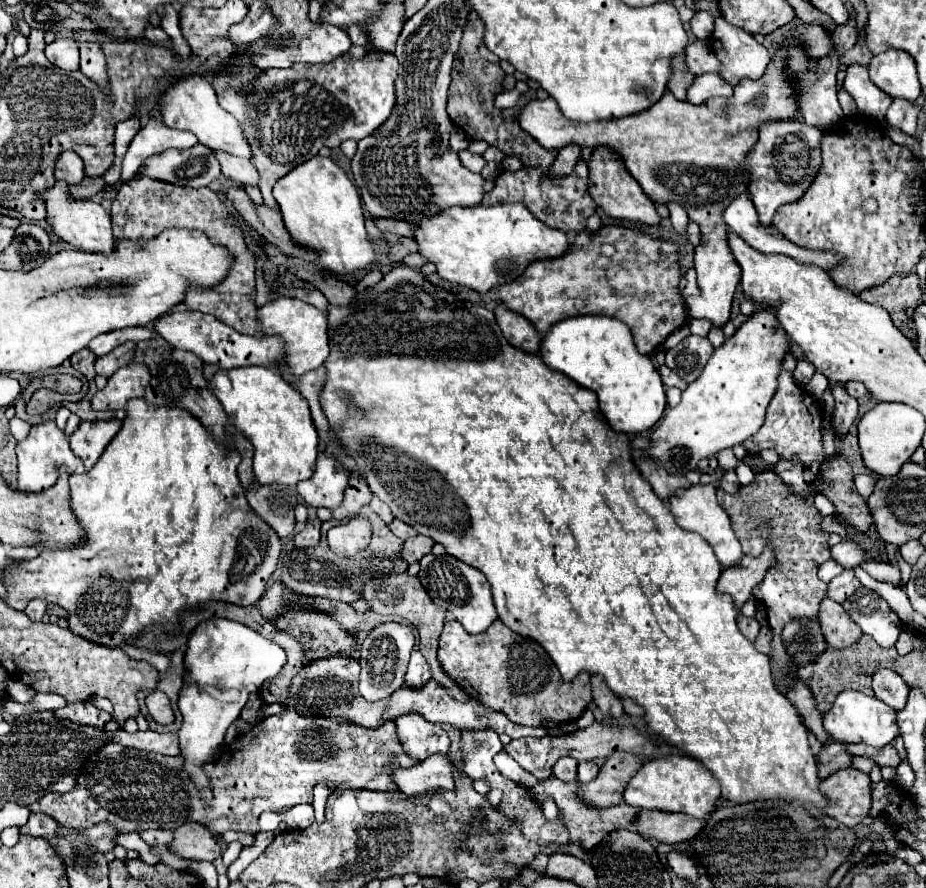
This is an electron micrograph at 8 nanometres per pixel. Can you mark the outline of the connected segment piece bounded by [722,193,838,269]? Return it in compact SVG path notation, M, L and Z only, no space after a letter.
M746 193L738 195L722 213L724 223L738 233L750 247L762 251L762 253L784 253L794 257L796 261L802 263L812 263L818 265L822 269L828 269L830 265L834 265L834 261L838 261L834 255L830 253L820 253L820 251L808 251L808 249L800 249L794 243L786 241L782 235L778 235L772 225L770 227L762 227L756 215L756 209L750 201L750 197Z

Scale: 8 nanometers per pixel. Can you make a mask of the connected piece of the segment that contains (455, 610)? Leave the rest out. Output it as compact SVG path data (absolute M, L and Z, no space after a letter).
M428 553L426 557L420 559L418 579L422 581L426 593L430 593L434 605L446 609L466 629L466 633L470 635L484 633L498 619L486 577L478 569L462 563L460 559L446 553L444 555Z

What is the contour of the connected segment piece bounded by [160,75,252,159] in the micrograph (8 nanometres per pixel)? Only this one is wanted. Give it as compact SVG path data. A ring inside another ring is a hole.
M190 75L186 79L182 79L178 85L174 85L164 95L164 99L160 103L160 111L162 111L166 127L188 129L206 147L210 147L214 151L226 151L230 155L238 155L238 157L246 157L246 159L252 157L250 145L248 145L246 137L242 137L242 127L238 125L238 119L220 107L216 93L206 79L202 79L198 75Z

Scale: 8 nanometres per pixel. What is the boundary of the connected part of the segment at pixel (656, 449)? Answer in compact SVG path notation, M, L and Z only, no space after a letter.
M772 309L748 317L734 337L712 353L700 377L682 391L682 401L660 419L650 435L650 449L644 453L662 463L668 473L686 475L696 469L698 461L746 441L764 423L766 407L778 387L776 377L786 351L788 337Z

